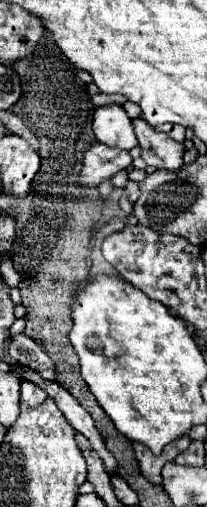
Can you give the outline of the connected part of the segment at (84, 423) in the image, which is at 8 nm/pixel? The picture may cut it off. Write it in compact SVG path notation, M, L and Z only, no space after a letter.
M21 368L23 370L23 380L31 380L33 384L39 384L39 388L43 388L61 408L61 412L65 414L65 418L69 420L69 424L81 432L85 438L91 440L91 446L97 450L97 454L101 456L101 460L105 462L105 468L109 474L113 474L113 468L115 468L115 458L107 452L105 444L103 444L103 438L101 434L97 432L95 424L93 424L93 418L89 416L89 412L57 382L51 382L51 380L43 380L39 376L39 372L31 372L29 368Z

